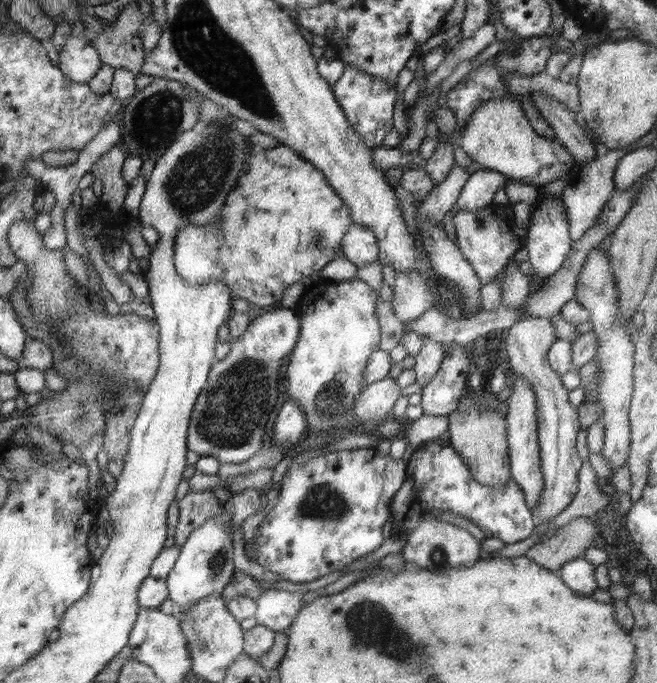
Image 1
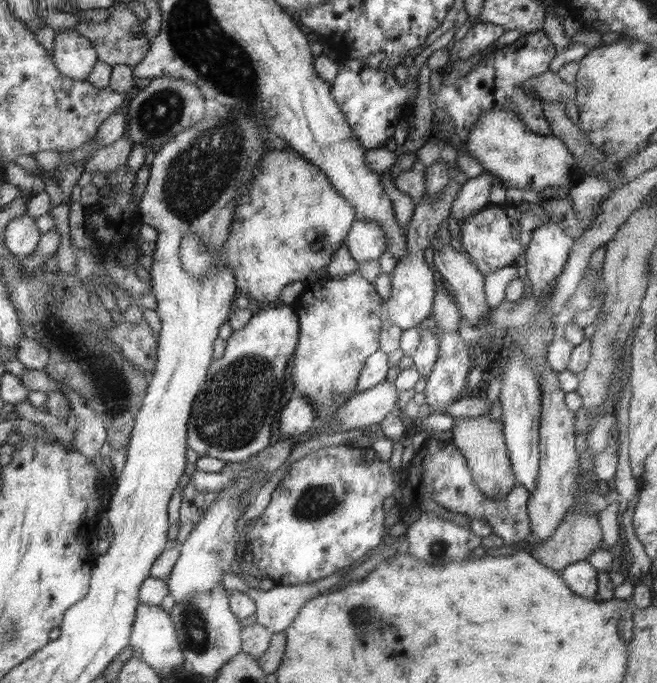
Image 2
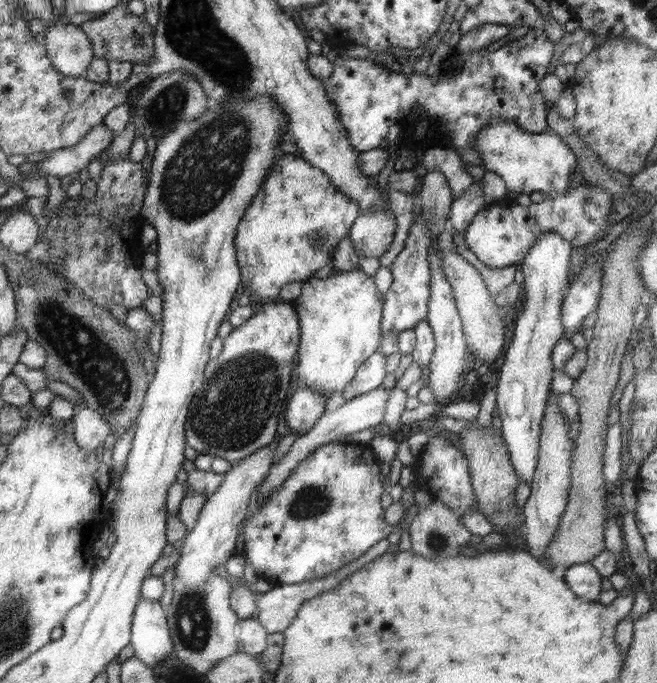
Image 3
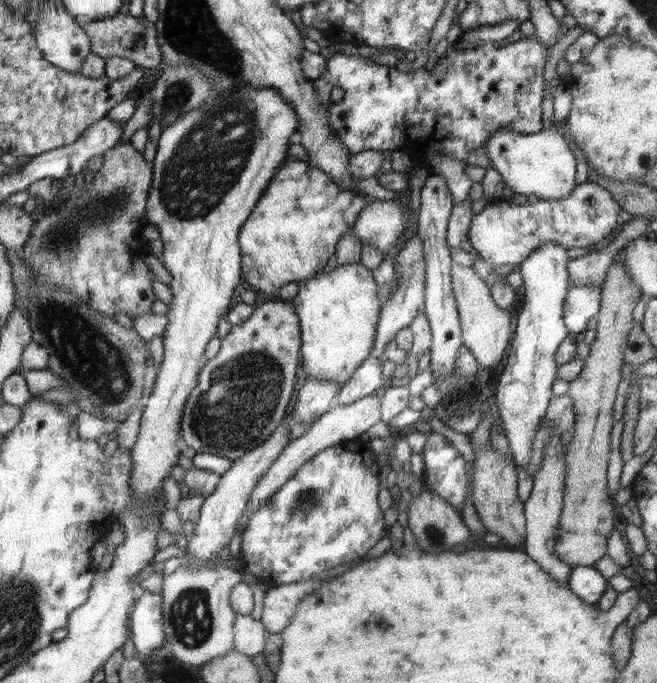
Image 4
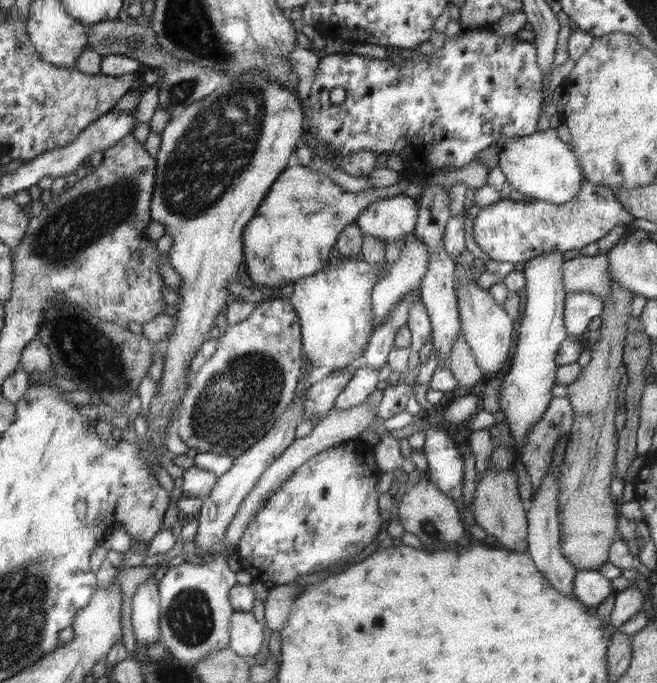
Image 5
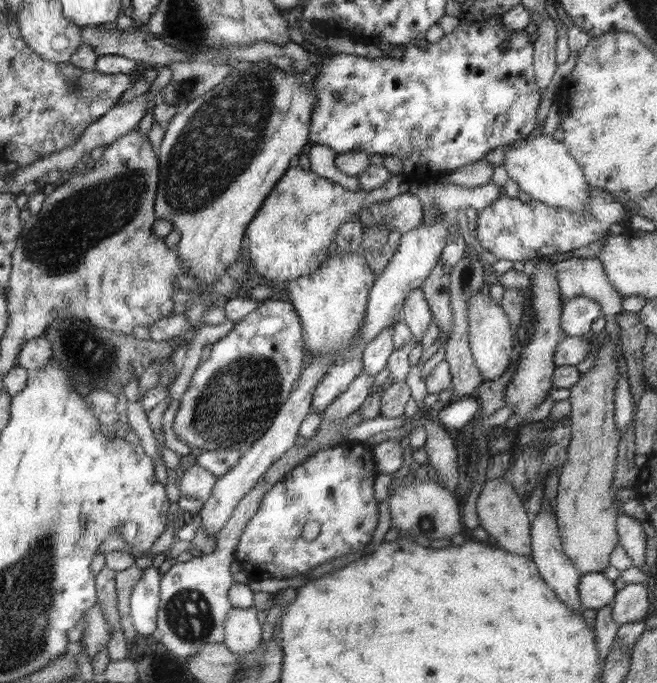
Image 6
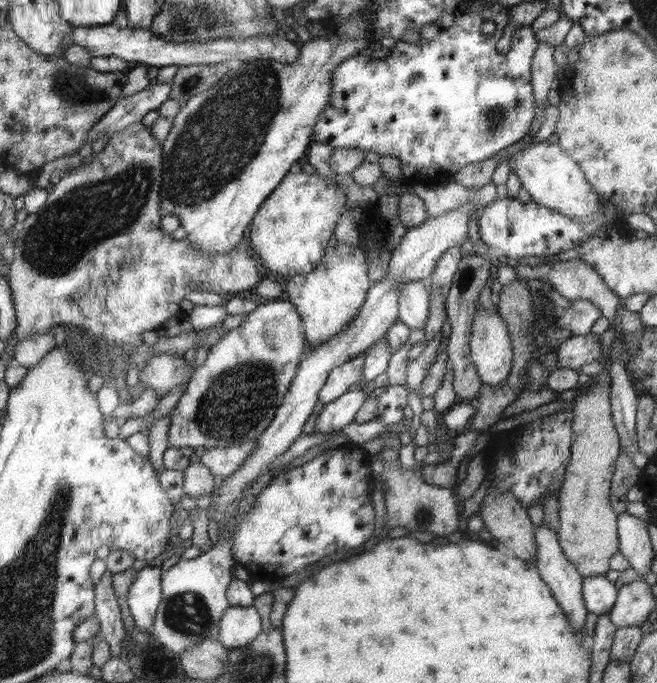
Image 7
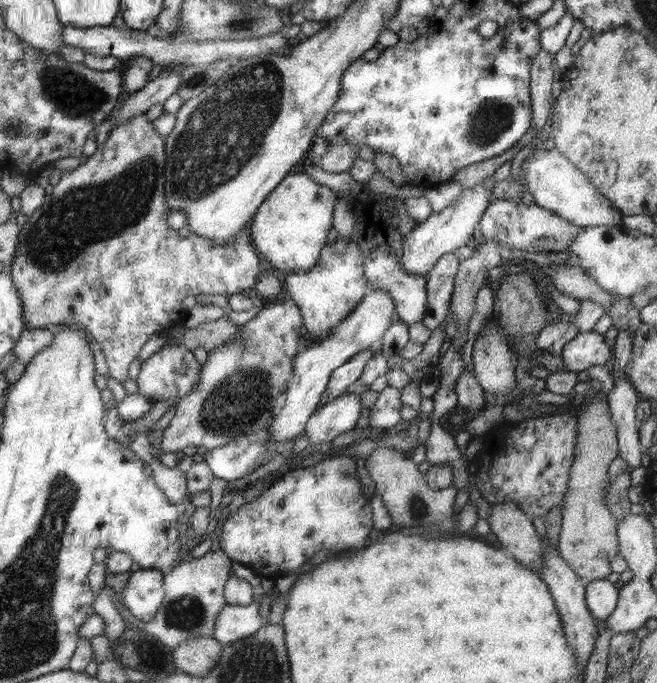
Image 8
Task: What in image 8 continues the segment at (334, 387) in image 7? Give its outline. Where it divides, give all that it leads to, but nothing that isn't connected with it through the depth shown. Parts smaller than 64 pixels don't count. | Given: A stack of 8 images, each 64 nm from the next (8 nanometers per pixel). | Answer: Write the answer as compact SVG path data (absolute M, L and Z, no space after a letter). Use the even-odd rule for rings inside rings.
M370 349L362 350L362 352L352 357L346 364L339 366L331 374L327 389L328 398L334 399L340 395L344 395L348 386L354 384L358 378L363 376L363 370L368 364L368 361L374 357L375 352Z

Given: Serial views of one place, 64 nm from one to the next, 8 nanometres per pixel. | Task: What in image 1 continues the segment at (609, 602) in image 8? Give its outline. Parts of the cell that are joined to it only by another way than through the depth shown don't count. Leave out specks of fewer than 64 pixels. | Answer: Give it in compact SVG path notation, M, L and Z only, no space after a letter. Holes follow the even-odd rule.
M584 556L568 561L557 573L579 595L592 597L598 587L598 583L594 580L594 565Z

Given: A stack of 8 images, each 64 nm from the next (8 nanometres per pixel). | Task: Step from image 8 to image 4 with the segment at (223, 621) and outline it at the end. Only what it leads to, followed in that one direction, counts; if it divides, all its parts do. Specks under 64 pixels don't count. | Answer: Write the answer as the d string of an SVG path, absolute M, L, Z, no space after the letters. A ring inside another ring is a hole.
M237 614L234 623L234 651L256 656L266 648L266 627L251 615Z

